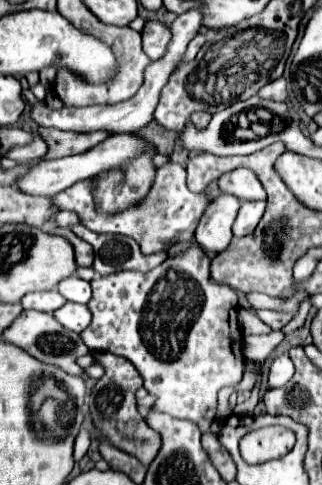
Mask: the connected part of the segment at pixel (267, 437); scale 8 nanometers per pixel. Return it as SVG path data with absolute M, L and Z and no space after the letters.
M286 427L256 429L242 439L242 459L246 463L264 463L268 459L284 457L294 447L294 433Z

